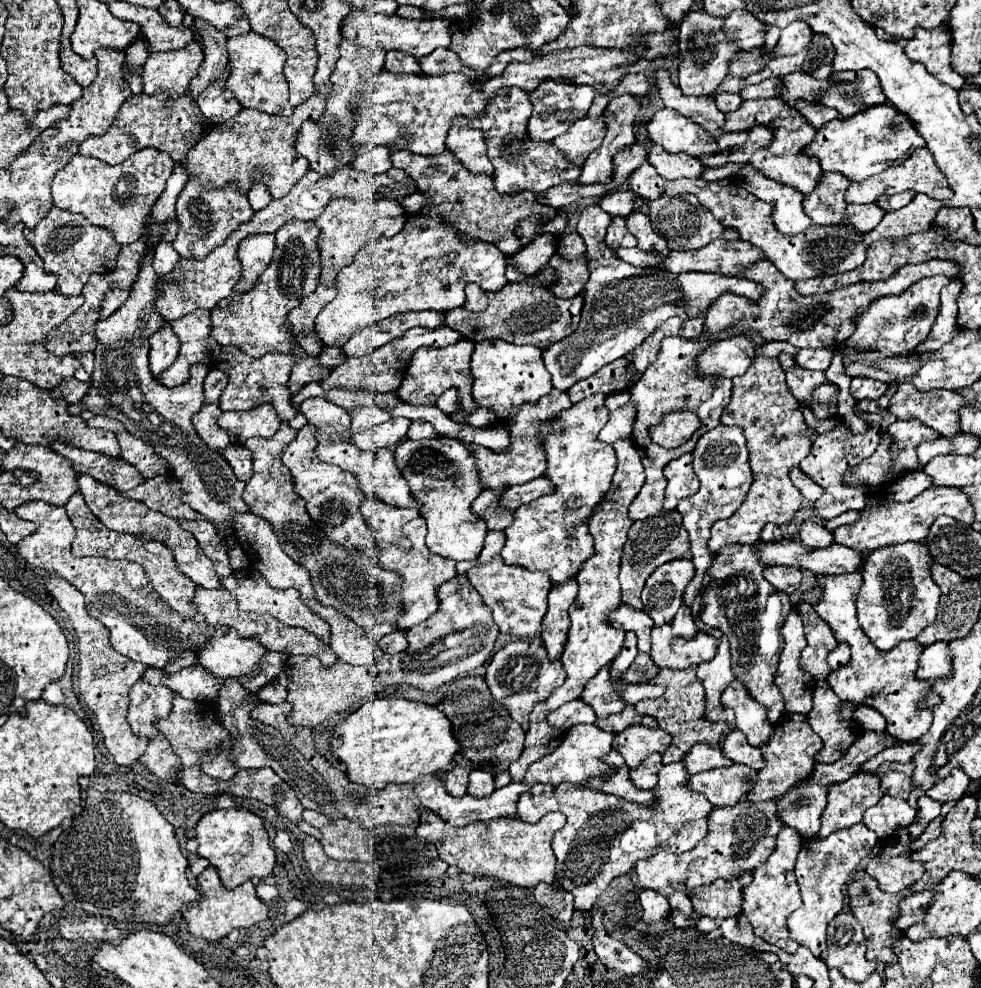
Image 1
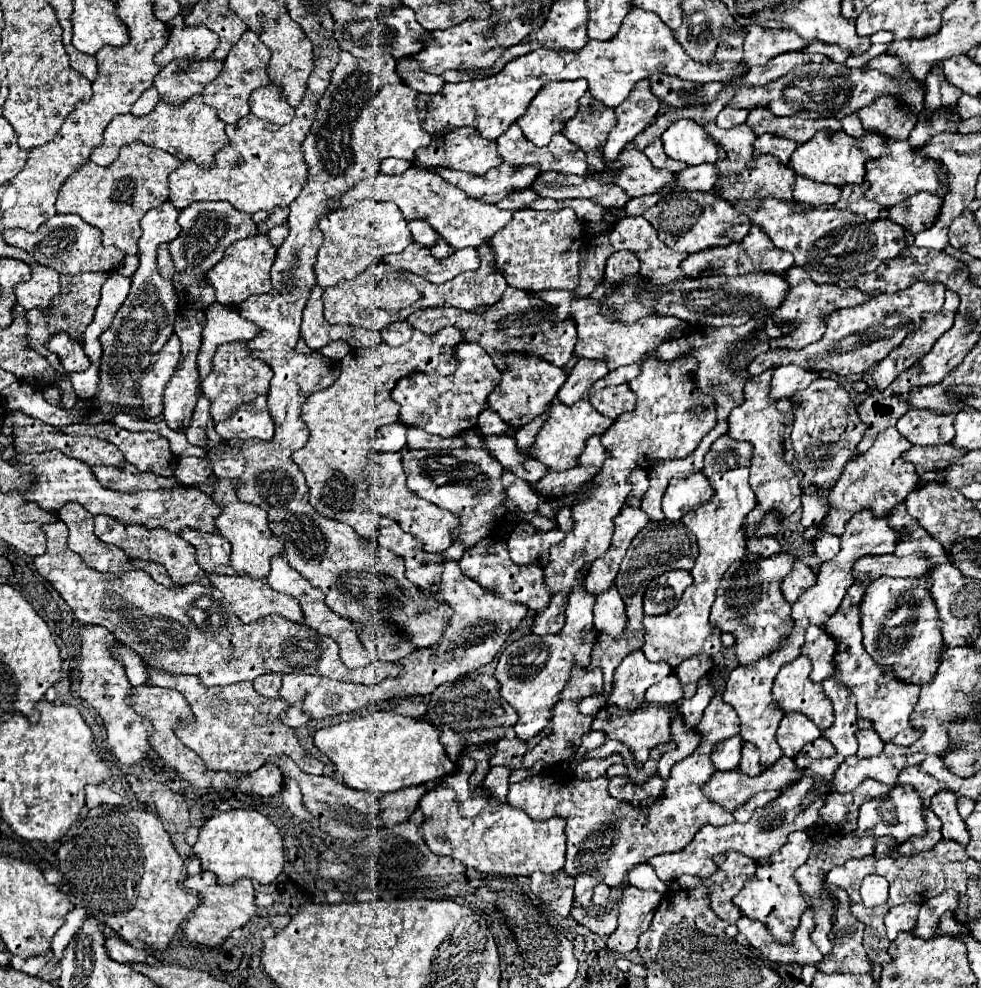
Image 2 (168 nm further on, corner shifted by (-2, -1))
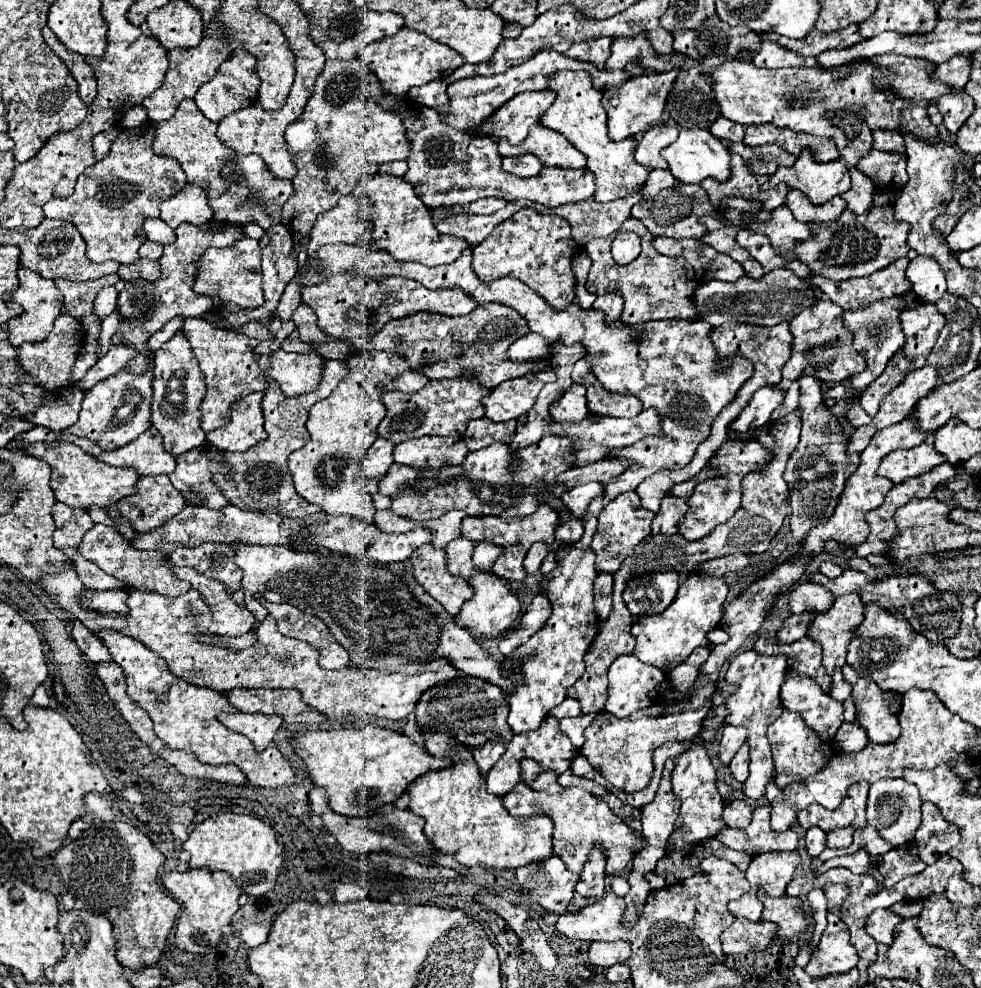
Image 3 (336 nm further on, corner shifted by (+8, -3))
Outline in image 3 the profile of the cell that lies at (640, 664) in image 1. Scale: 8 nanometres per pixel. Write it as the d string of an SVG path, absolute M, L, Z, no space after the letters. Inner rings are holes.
M633 654L617 656L609 666L609 698L605 712L623 718L639 708L651 706L657 700L655 688L665 678L665 672L643 664Z

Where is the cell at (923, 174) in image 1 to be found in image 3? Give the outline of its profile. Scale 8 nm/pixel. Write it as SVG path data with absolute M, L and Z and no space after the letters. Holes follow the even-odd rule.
M871 150L859 160L857 170L863 172L875 184L881 184L883 188L901 190L905 188L905 182L909 180L905 166L907 166L905 154L901 152Z

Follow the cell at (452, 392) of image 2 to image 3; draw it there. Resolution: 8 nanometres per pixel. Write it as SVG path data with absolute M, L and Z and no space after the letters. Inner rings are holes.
M471 376L457 378L457 380L435 380L435 382L429 382L429 386L425 386L421 392L413 392L413 394L405 394L397 390L385 392L381 400L387 408L387 416L379 424L377 434L389 438L393 444L409 438L417 438L417 436L429 436L429 434L461 438L465 434L467 424L473 418L483 416L481 398L485 394L489 394L489 390L483 388L479 380Z

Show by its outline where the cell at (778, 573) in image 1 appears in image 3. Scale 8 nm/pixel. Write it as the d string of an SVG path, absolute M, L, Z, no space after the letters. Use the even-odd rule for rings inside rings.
M799 582L789 590L789 610L799 614L805 610L827 610L833 604L835 596L817 582Z

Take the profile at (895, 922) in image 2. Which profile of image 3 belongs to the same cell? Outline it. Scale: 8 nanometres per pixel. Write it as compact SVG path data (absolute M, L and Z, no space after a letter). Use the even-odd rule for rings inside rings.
M879 908L869 916L867 932L879 942L879 944L891 944L893 942L893 930L903 918L887 908Z

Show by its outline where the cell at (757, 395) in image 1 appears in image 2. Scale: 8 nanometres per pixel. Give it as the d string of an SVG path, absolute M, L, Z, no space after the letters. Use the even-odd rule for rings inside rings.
M765 370L759 376L753 376L745 386L745 402L737 406L729 416L729 436L733 440L747 440L753 444L753 460L751 460L751 488L757 496L755 510L749 512L745 530L751 532L757 528L761 518L767 512L775 512L781 518L789 518L801 506L801 472L793 470L793 446L791 446L791 426L793 426L793 410L789 400L779 400L771 406L769 390L771 376L775 370Z

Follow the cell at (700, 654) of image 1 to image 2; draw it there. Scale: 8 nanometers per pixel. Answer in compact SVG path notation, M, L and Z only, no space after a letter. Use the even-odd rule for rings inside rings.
M729 436L717 438L711 450L705 456L703 474L709 478L715 494L709 502L699 506L693 512L687 512L683 524L697 536L699 542L699 556L695 568L691 570L693 584L683 592L679 604L661 616L645 616L645 644L643 654L651 662L667 662L673 668L679 666L683 660L695 654L715 656L723 650L721 632L719 628L711 626L709 610L715 602L715 590L719 588L719 580L723 572L735 562L747 556L745 552L745 538L743 538L743 518L755 508L755 494L749 486L749 464L751 464L751 444L731 440Z

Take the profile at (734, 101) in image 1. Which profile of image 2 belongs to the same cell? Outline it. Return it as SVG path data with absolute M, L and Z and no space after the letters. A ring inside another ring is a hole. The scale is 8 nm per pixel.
M723 108L717 116L717 126L719 128L733 128L733 126L739 126L739 124L745 124L749 112L747 110L735 110L735 108Z

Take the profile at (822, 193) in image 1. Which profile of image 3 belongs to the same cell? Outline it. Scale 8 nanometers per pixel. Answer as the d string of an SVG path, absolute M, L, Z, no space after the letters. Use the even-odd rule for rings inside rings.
M849 168L849 170L851 170L853 184L851 184L849 192L841 194L841 198L847 202L847 210L851 210L853 214L865 214L871 208L875 186L859 170L855 170L855 168Z

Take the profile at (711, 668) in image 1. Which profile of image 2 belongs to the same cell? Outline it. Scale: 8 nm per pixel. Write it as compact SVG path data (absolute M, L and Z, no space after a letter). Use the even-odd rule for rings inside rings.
M721 666L713 668L713 684L717 694L697 726L701 744L691 756L671 768L671 776L663 790L663 800L655 800L649 808L633 808L627 802L611 798L607 792L607 776L597 780L579 780L575 776L531 776L511 784L507 794L507 802L511 806L523 808L533 820L541 821L553 816L567 820L567 862L563 870L575 878L575 902L583 908L591 906L595 884L605 882L611 888L621 886L631 868L659 854L681 852L705 824L731 824L731 812L707 800L701 790L711 774L717 772L717 768L711 764L713 746L739 734L741 726L737 712L721 700L721 692L725 688L725 670Z

